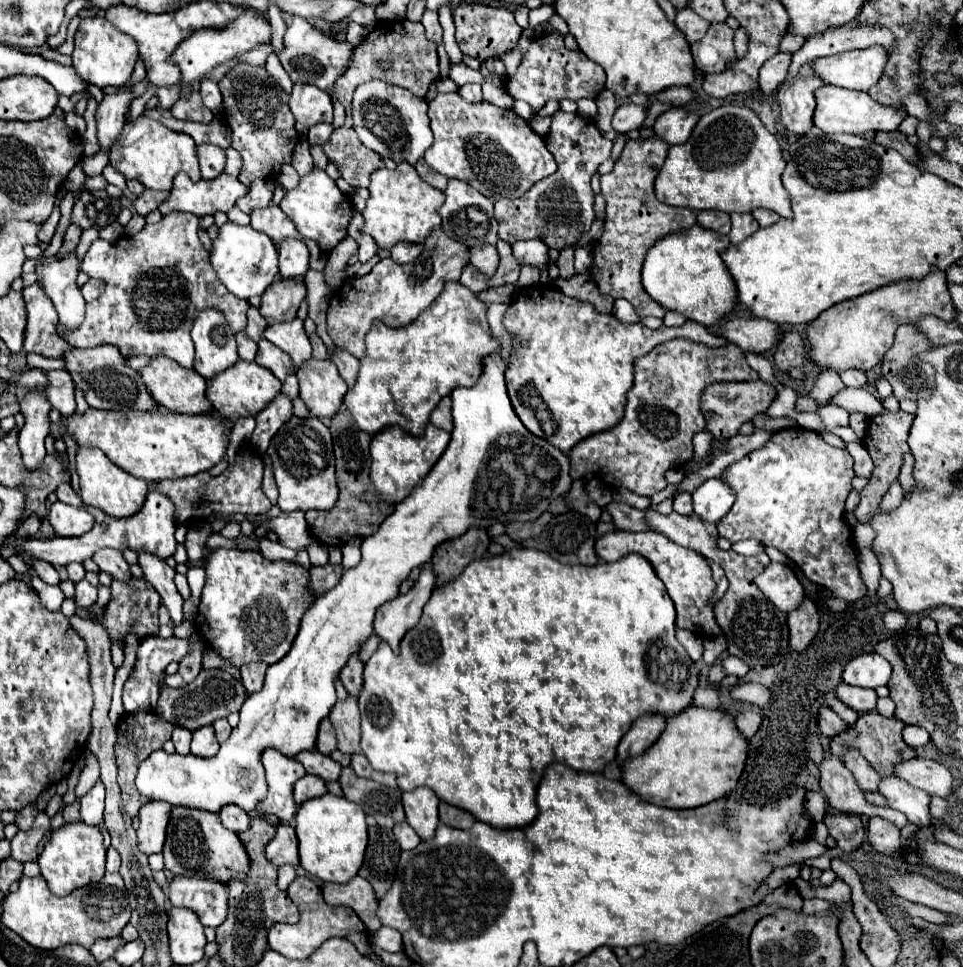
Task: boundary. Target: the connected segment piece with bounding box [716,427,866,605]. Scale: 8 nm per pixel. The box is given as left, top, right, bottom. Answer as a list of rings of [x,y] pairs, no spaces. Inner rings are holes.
[[[782,429],[774,433],[770,445],[726,467],[720,479],[736,495],[726,519],[716,525],[720,537],[732,543],[758,539],[762,545],[784,551],[812,583],[850,605],[866,595],[852,531],[844,523],[844,501],[854,479],[852,457],[846,449],[828,445],[810,429]]]

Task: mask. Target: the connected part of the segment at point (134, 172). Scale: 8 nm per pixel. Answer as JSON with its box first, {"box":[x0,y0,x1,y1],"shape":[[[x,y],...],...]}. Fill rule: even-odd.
{"box":[110,115,200,191],"shape":[[[140,115],[136,121],[124,125],[120,137],[114,141],[114,147],[110,151],[110,165],[126,179],[138,179],[148,189],[168,191],[178,171],[188,173],[192,181],[200,179],[196,143],[192,141],[192,137],[186,137],[186,133],[170,131],[168,127],[148,119],[146,115]]]}

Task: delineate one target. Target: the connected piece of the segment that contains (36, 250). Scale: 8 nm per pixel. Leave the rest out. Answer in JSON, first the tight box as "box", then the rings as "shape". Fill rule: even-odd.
{"box":[24,245,86,331],"shape":[[[28,245],[24,249],[24,255],[30,257],[30,259],[38,259],[40,257],[40,263],[36,265],[36,275],[38,275],[38,285],[44,289],[44,293],[52,299],[56,311],[58,311],[58,317],[60,317],[60,327],[64,327],[66,331],[70,329],[76,329],[80,323],[82,323],[82,317],[84,317],[84,305],[86,301],[82,299],[80,295],[80,289],[76,287],[76,277],[78,277],[78,271],[80,271],[80,259],[76,257],[76,251],[70,251],[66,253],[64,257],[58,257],[58,255],[52,255],[52,257],[42,257],[44,249],[42,247],[34,247],[34,245]]]}

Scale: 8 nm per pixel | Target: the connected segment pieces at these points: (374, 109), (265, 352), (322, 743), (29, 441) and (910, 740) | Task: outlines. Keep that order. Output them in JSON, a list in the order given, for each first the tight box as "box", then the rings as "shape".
[{"box":[352,79,432,165],"shape":[[[372,79],[358,85],[352,99],[352,119],[358,139],[380,157],[390,157],[394,163],[406,161],[414,165],[432,145],[432,131],[428,119],[428,105],[424,97],[414,95],[412,91],[386,83],[382,79]]]},{"box":[254,337,292,381],"shape":[[[264,337],[258,341],[258,353],[256,353],[254,361],[258,365],[270,369],[280,381],[286,379],[286,375],[288,375],[288,371],[292,367],[290,357],[282,349],[278,349],[276,345],[272,345],[268,339],[264,339]]]},{"box":[316,719,336,755],"shape":[[[324,719],[320,723],[320,729],[318,729],[318,741],[316,741],[316,749],[324,755],[330,755],[332,751],[336,751],[336,735],[334,735],[334,729],[330,725],[328,719]]]},{"box":[18,391,50,471],"shape":[[[32,391],[20,401],[20,411],[26,419],[18,435],[22,459],[28,471],[36,471],[46,457],[44,439],[48,437],[48,429],[50,429],[50,419],[48,419],[50,403],[46,401],[42,391]]]},{"box":[904,727,930,749],"shape":[[[904,727],[904,741],[916,749],[926,745],[930,741],[930,735],[926,733],[926,729],[920,729],[920,727]]]}]

